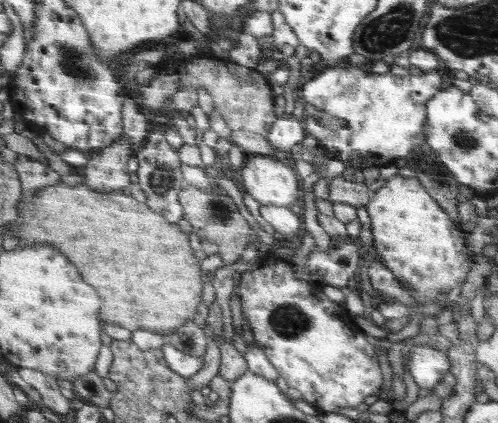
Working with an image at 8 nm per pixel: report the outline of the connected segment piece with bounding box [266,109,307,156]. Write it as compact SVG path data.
M288 109L273 124L270 132L266 134L266 138L272 146L281 150L282 156L287 156L287 153L290 153L292 148L295 148L306 135L303 122L298 121Z

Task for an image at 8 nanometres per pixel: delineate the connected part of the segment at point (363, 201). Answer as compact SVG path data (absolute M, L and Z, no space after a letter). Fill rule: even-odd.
M342 175L329 180L329 200L332 203L342 202L356 207L365 207L375 196L375 192L364 186L364 182L355 180L346 182Z

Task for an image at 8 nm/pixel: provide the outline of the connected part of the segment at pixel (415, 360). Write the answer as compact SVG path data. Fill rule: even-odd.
M425 344L413 347L409 355L406 362L414 382L422 392L431 392L432 386L436 386L450 368L446 358L448 354L442 354L442 351Z

